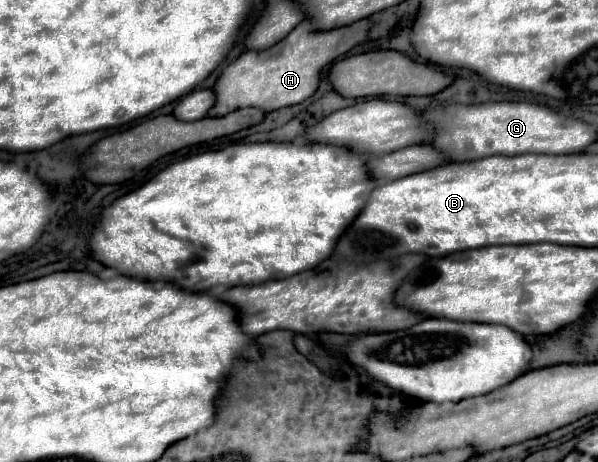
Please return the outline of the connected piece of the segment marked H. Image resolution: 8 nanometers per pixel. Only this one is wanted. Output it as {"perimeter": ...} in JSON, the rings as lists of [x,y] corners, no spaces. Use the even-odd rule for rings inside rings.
{"perimeter":[[[304,20],[302,24],[298,24],[298,28],[294,28],[294,32],[290,32],[290,36],[286,36],[286,40],[280,40],[266,50],[244,52],[238,60],[226,66],[222,76],[218,78],[214,86],[216,104],[208,116],[224,116],[248,106],[270,112],[304,102],[318,90],[322,70],[346,52],[350,52],[354,46],[364,42],[370,28],[370,20],[360,20],[352,26],[336,30],[312,30],[310,20]]]}

